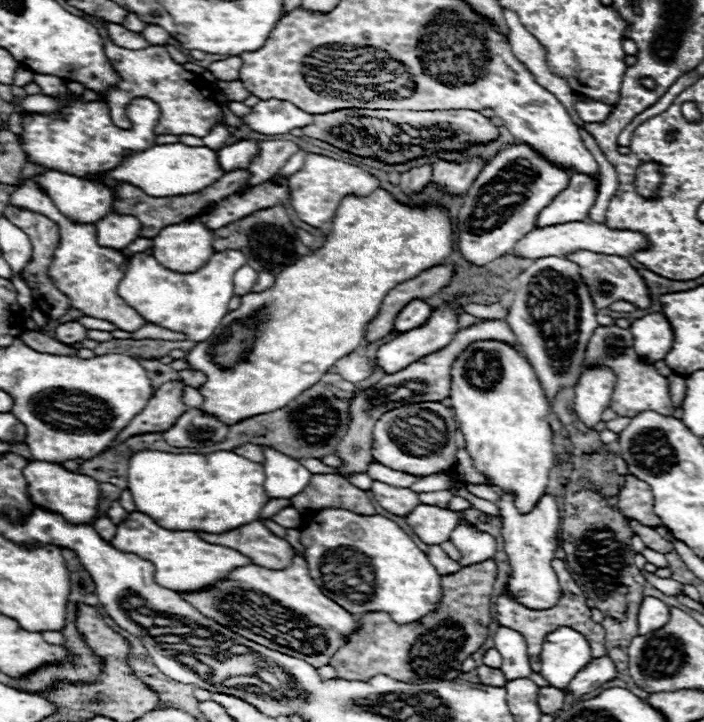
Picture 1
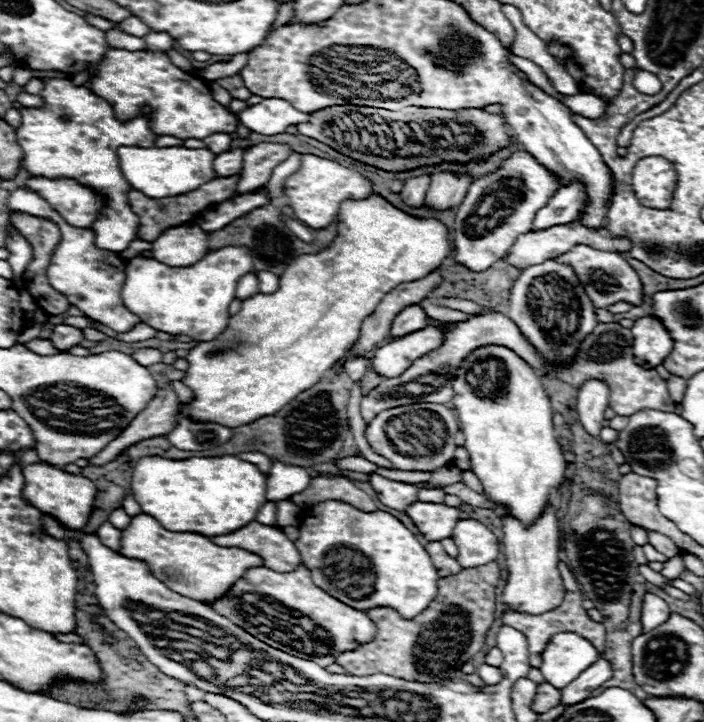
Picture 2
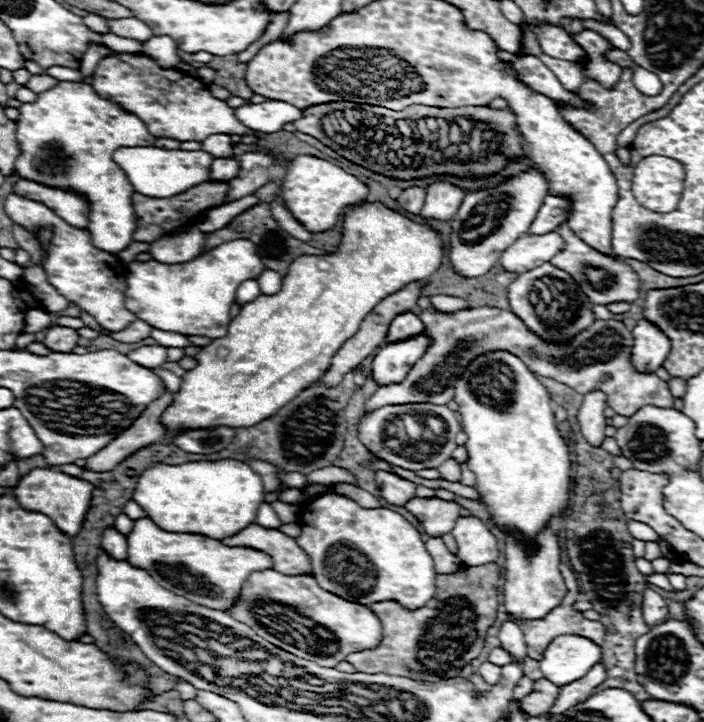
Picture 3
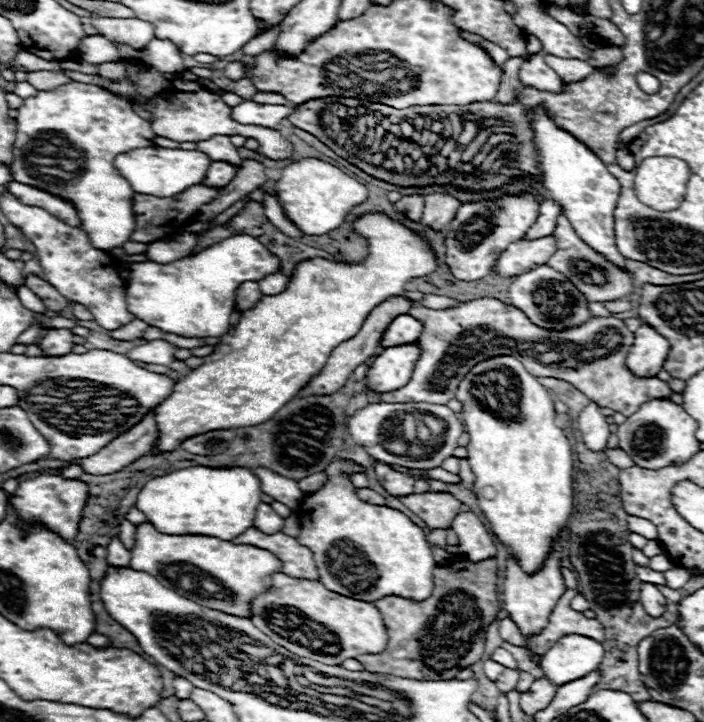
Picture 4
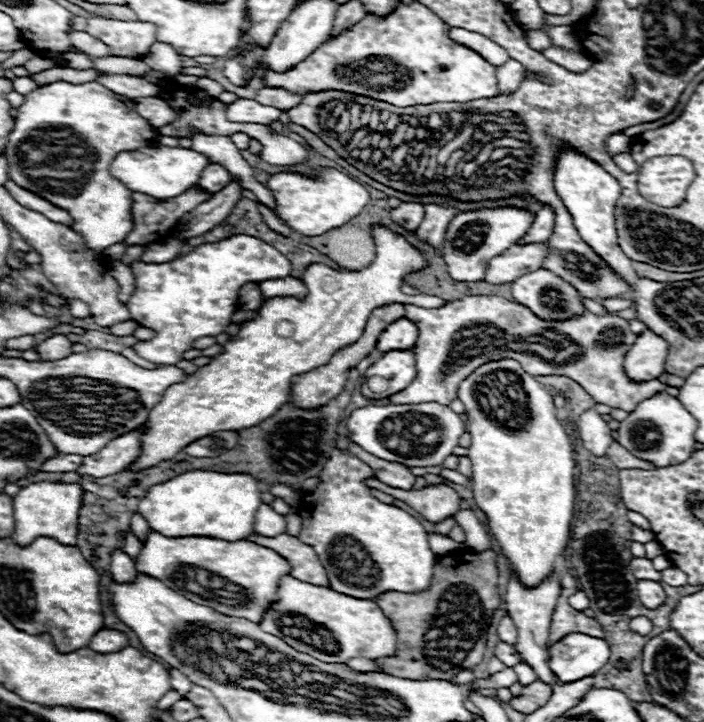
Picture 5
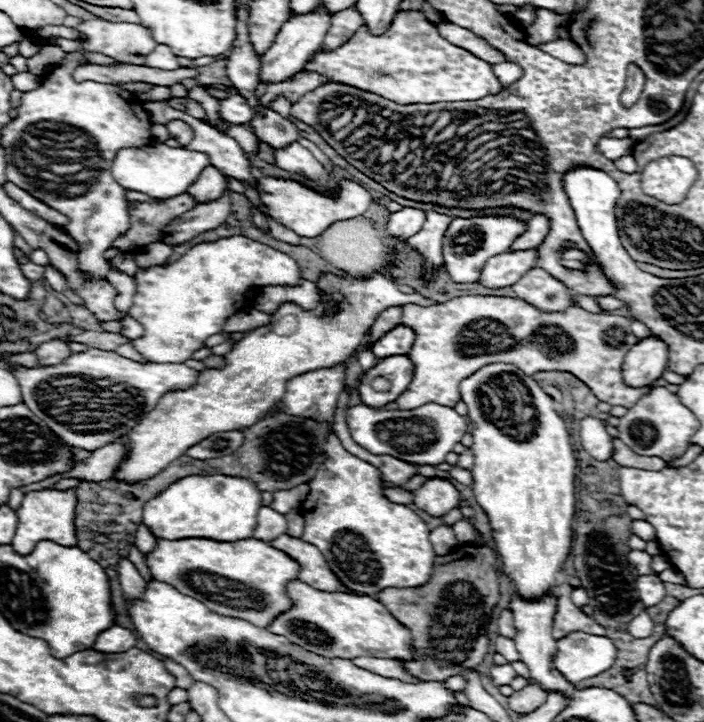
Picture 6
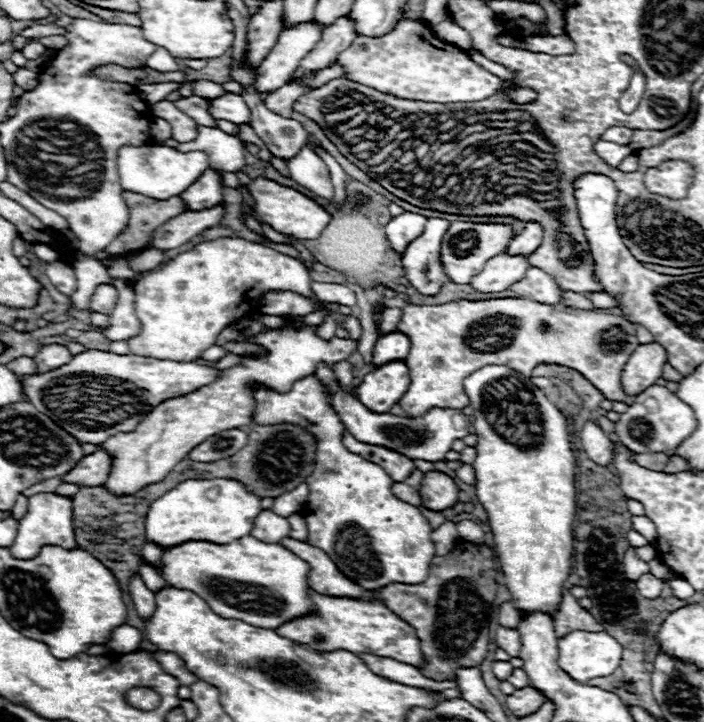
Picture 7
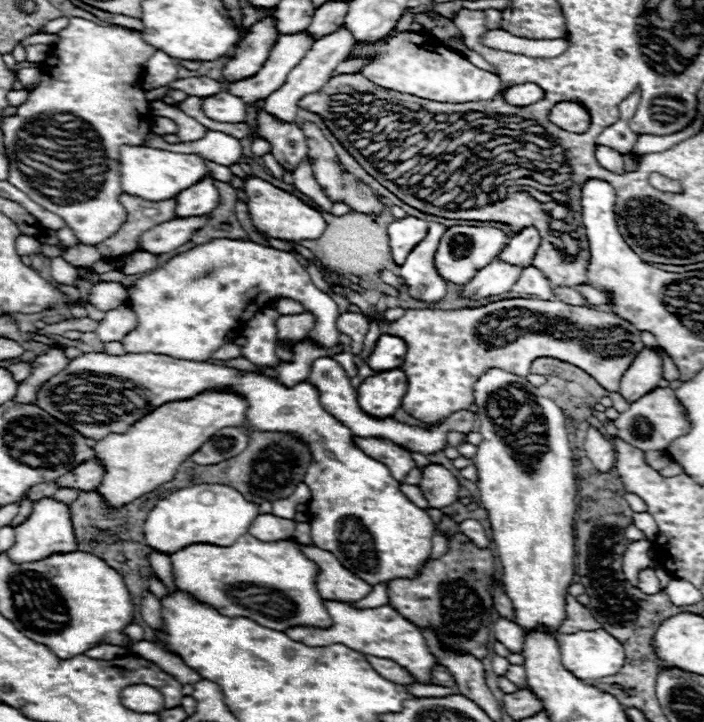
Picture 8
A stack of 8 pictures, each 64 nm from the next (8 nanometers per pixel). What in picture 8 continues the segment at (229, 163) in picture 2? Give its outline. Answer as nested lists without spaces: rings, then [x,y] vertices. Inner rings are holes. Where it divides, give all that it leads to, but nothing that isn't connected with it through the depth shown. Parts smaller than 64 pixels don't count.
[[[204,176],[200,184],[194,184],[192,188],[180,192],[176,196],[178,206],[176,206],[176,216],[200,216],[212,212],[220,204],[220,194],[214,188],[214,178]]]

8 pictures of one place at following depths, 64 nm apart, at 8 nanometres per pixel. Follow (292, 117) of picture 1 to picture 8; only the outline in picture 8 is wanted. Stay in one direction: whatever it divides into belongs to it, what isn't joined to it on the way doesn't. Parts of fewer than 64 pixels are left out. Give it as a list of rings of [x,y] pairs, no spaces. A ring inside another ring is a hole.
[[[222,90],[216,96],[208,96],[204,98],[202,110],[208,118],[216,120],[216,122],[230,122],[230,124],[238,124],[238,122],[246,122],[246,112],[248,106],[238,98],[232,96],[230,92]]]

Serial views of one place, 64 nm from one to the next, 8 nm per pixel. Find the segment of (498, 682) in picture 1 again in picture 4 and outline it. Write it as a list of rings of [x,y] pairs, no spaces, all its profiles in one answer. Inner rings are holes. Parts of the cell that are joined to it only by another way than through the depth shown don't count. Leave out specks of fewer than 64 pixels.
[[[486,660],[486,662],[484,662],[484,674],[486,674],[488,680],[492,680],[492,682],[498,680],[498,676],[502,674],[502,670],[504,670],[504,666],[502,666],[502,664],[496,664],[494,660]]]

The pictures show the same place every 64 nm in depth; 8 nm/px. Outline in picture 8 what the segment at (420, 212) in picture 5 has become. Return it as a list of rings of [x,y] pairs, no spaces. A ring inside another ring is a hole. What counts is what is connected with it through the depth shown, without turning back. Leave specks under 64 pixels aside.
[[[406,216],[398,218],[388,226],[388,238],[392,240],[392,258],[396,264],[404,264],[410,250],[426,236],[428,224],[426,220]]]

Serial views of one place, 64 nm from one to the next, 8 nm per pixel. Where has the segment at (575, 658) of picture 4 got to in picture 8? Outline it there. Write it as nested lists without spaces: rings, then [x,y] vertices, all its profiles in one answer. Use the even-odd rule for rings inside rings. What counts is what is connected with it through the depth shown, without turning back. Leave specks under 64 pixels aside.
[[[602,628],[592,630],[592,632],[582,630],[582,632],[574,632],[574,634],[562,634],[556,640],[560,646],[560,656],[562,656],[564,668],[568,668],[568,672],[572,672],[576,678],[580,678],[584,682],[612,676],[624,664],[624,646]]]

